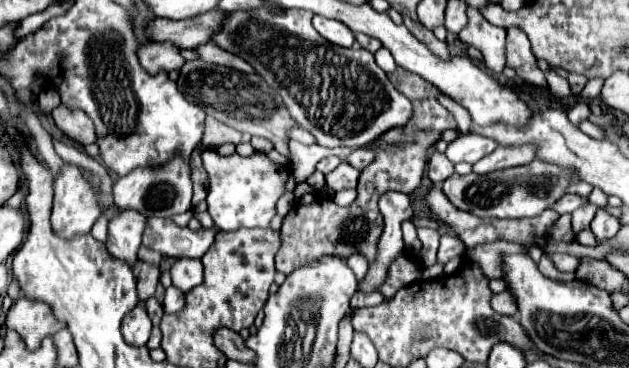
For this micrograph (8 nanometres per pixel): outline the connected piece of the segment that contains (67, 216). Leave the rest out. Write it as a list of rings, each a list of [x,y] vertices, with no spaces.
[[[67,165],[55,179],[55,197],[51,225],[57,237],[73,239],[77,235],[91,233],[91,227],[99,219],[99,197],[91,193],[91,185],[79,177],[75,165]]]

